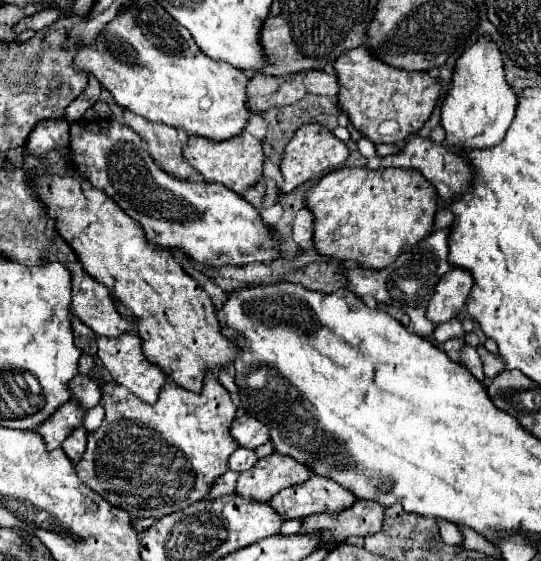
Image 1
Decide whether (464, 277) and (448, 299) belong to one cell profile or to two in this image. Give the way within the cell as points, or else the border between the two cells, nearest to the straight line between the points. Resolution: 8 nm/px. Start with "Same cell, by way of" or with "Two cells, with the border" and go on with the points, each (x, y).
Same cell, by way of (453, 280), (453, 300)

